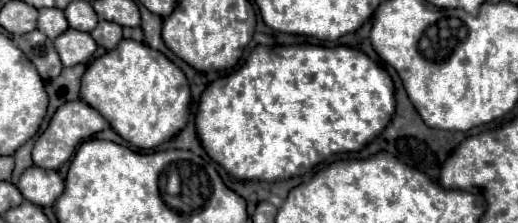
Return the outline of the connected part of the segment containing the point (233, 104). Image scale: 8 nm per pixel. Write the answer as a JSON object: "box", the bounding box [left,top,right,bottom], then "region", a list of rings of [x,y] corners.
{"box":[195,45,393,181],"region":[[[259,45],[243,67],[213,81],[203,91],[195,127],[207,155],[235,181],[279,181],[307,173],[333,153],[361,151],[387,127],[393,111],[393,81],[363,51],[345,45]]]}

